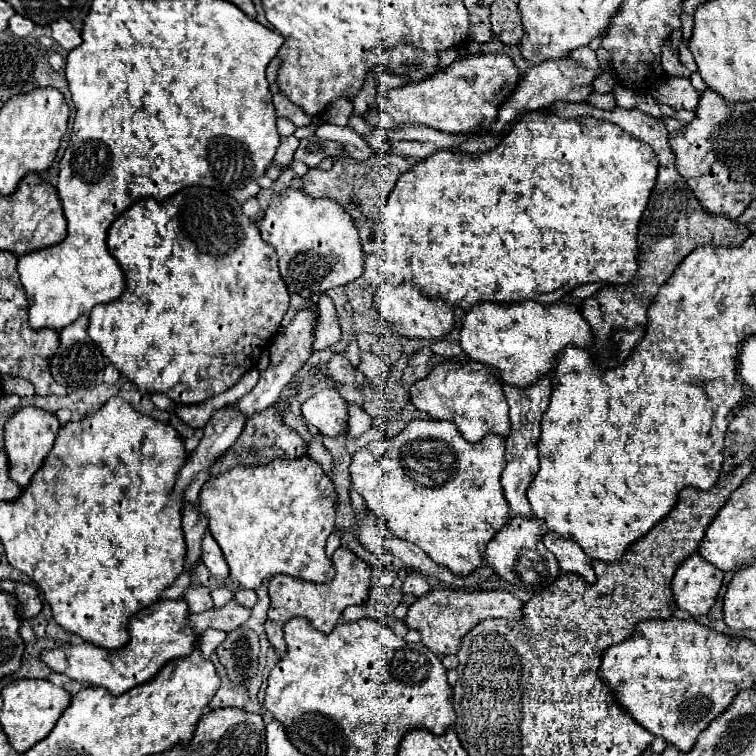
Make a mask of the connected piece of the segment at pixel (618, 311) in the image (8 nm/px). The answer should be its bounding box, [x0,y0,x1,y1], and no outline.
[581,108,751,366]

